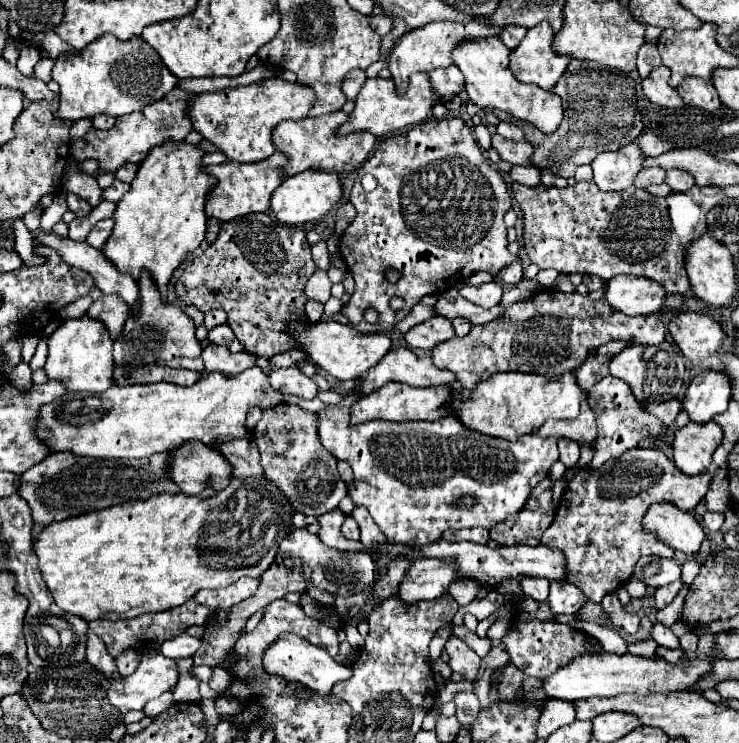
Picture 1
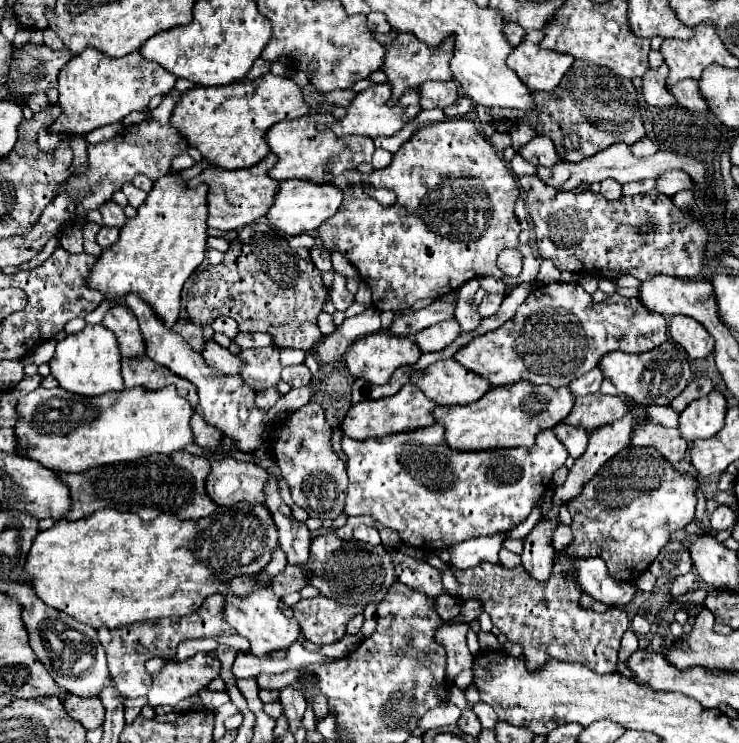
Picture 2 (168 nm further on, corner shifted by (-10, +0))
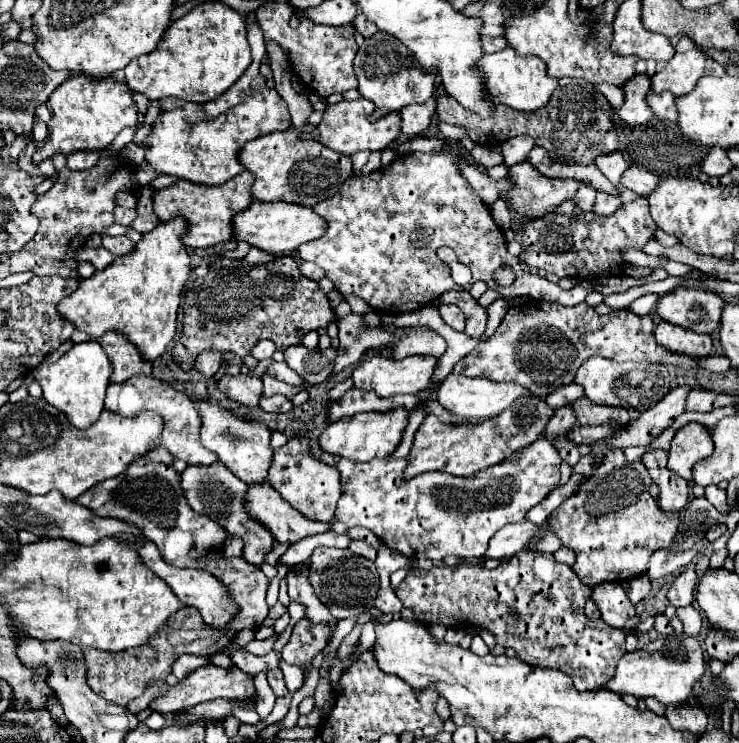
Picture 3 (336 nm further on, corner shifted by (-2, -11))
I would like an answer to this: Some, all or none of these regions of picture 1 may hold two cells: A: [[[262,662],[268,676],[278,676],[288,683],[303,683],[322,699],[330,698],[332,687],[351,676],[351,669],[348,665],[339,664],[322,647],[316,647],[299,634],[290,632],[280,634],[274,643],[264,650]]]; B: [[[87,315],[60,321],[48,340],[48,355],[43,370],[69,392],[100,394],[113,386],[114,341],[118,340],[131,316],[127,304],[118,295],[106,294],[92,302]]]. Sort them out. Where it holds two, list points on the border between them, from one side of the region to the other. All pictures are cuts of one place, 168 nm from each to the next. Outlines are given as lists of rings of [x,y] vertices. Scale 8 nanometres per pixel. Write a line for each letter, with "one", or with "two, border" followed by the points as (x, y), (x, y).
A: one
B: two, border (87, 315), (100, 322), (113, 341)

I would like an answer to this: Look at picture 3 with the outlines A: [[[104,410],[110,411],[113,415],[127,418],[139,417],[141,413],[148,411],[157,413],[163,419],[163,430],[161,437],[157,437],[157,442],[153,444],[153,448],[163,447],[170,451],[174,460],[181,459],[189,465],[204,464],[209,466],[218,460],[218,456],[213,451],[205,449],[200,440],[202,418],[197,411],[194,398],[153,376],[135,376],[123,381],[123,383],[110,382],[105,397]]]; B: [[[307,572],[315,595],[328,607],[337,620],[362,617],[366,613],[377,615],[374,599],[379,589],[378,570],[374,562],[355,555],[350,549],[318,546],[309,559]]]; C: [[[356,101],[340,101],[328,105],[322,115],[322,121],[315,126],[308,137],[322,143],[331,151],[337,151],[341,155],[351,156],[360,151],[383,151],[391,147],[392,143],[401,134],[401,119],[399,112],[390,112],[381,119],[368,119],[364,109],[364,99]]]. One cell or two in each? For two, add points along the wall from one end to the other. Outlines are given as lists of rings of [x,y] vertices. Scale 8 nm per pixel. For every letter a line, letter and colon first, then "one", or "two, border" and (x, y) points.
A: one
B: one
C: one

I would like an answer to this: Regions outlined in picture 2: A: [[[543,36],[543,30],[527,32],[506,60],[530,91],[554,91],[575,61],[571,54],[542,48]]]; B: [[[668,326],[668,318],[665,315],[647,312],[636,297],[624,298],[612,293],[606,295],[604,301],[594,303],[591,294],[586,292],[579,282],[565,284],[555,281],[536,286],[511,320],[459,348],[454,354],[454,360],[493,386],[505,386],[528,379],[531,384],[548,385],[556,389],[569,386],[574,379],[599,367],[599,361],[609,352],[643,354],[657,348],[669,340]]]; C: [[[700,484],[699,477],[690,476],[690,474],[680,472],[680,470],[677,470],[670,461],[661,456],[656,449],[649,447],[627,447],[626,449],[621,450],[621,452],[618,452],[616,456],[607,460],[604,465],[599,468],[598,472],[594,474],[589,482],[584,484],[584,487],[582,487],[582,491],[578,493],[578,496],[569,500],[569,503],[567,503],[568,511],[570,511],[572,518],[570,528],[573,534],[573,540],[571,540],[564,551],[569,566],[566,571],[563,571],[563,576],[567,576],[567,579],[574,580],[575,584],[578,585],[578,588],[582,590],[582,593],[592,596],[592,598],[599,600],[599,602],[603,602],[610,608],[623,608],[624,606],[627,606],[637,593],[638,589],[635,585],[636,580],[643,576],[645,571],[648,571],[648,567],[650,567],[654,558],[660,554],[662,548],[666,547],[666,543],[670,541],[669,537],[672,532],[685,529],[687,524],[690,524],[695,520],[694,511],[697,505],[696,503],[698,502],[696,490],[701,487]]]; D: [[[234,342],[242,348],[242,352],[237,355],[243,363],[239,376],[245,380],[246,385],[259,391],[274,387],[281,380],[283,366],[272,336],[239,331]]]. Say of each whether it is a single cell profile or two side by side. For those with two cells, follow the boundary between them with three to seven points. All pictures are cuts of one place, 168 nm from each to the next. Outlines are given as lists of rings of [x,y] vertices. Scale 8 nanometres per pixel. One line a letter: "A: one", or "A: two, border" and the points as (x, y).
A: one
B: one
C: two, border (566, 555), (597, 555), (604, 562), (606, 571), (611, 576), (634, 583)
D: two, border (273, 346), (267, 345), (242, 349)

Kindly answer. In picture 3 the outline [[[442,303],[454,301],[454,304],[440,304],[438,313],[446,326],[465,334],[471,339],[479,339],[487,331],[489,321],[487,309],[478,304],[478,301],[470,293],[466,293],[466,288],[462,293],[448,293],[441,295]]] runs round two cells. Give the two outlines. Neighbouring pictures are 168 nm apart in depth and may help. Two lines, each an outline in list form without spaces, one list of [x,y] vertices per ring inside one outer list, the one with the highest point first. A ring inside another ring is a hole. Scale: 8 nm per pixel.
[[[466,288],[462,293],[448,293],[448,295],[441,295],[442,303],[454,301],[456,305],[464,313],[466,324],[464,332],[467,337],[471,339],[479,339],[487,331],[487,324],[489,321],[487,309],[478,304],[478,301],[470,293],[466,293]]]
[[[440,304],[438,313],[441,316],[442,321],[446,323],[446,326],[454,329],[455,331],[459,331],[461,333],[464,332],[466,319],[463,311],[461,311],[461,309],[456,305]]]

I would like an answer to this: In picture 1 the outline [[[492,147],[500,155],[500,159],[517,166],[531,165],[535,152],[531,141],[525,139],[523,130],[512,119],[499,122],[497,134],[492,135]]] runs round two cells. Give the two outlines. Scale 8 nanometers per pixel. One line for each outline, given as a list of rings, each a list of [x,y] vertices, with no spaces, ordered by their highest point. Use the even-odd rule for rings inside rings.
[[[512,119],[508,121],[499,122],[497,126],[497,134],[508,140],[523,140],[525,135],[523,130],[517,126]]]
[[[498,134],[492,135],[492,147],[500,155],[500,159],[517,166],[531,165],[534,146],[528,139],[508,140]]]

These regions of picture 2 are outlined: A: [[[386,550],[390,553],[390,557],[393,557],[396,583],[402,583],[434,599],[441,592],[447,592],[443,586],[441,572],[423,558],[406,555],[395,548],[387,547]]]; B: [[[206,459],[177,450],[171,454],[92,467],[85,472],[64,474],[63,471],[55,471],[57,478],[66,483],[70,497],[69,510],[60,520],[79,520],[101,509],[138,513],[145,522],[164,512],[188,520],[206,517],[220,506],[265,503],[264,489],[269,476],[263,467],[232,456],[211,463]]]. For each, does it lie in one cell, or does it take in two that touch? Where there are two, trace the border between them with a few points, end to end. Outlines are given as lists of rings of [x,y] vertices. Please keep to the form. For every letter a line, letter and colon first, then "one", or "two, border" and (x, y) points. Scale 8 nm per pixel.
A: one
B: two, border (210, 463), (204, 480), (204, 489), (205, 493), (217, 506)

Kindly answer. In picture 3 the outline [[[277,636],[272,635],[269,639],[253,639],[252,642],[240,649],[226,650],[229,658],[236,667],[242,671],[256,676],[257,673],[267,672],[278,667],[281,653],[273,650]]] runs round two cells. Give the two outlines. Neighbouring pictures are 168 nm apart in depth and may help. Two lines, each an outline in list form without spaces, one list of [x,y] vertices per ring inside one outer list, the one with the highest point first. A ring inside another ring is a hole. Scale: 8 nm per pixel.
[[[272,635],[269,639],[253,639],[252,642],[248,643],[243,647],[249,653],[253,653],[256,656],[263,656],[273,651],[274,644],[276,643],[277,636]]]
[[[243,648],[234,649],[233,651],[227,649],[226,652],[236,667],[239,667],[239,669],[246,673],[250,673],[252,676],[278,667],[281,659],[281,653],[274,650],[263,656],[256,656]]]

